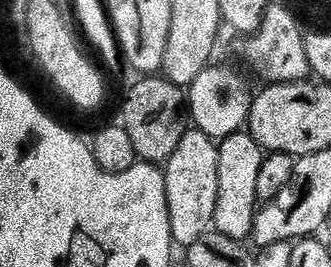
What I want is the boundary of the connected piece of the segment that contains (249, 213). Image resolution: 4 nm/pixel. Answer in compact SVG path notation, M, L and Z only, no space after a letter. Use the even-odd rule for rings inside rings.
M247 132L226 134L219 139L220 155L218 156L218 208L214 208L212 225L215 233L230 236L230 240L247 243L252 236L254 220L258 209L258 172L262 172L266 152Z

